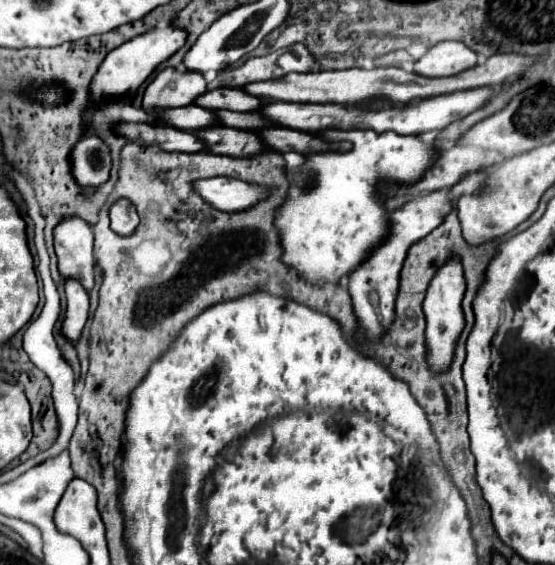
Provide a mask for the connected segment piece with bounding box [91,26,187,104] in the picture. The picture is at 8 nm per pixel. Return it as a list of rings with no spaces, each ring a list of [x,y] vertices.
[[[167,26],[163,30],[151,30],[143,36],[137,36],[129,42],[125,42],[123,46],[115,48],[113,52],[107,54],[107,58],[103,60],[103,64],[99,66],[97,74],[91,80],[91,102],[99,104],[105,98],[123,98],[123,96],[135,96],[135,92],[139,90],[139,86],[155,72],[155,68],[165,62],[167,58],[171,58],[183,44],[185,44],[187,32]]]

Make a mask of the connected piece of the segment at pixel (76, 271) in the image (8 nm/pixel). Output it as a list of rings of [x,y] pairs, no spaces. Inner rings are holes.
[[[77,216],[65,218],[55,228],[55,252],[63,280],[77,280],[87,294],[95,286],[95,258],[91,254],[91,226]]]

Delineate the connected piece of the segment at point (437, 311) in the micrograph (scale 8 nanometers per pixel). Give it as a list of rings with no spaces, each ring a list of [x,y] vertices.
[[[449,256],[447,262],[439,268],[439,272],[433,276],[425,300],[423,300],[423,312],[427,318],[427,360],[431,364],[431,370],[441,372],[445,370],[453,360],[455,342],[459,338],[459,332],[463,330],[463,310],[461,300],[465,294],[465,278],[463,278],[463,266],[459,256]]]

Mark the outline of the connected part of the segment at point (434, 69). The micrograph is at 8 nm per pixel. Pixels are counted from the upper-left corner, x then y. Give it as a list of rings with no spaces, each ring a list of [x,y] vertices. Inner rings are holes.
[[[445,40],[437,42],[427,50],[427,54],[415,62],[415,72],[427,78],[443,78],[459,74],[477,64],[477,54],[463,42]]]

